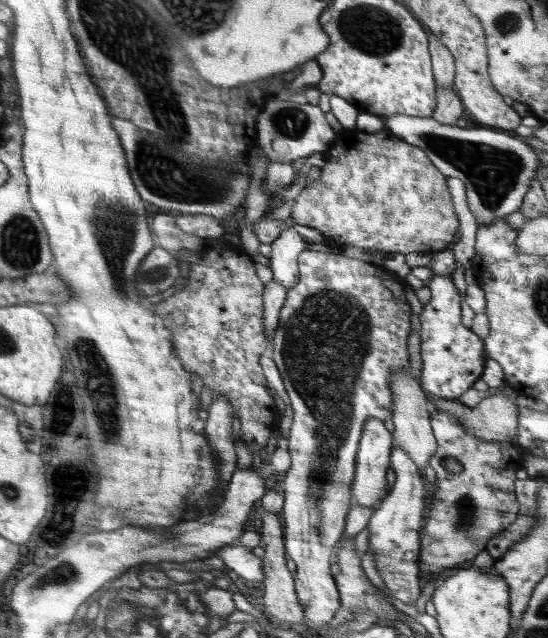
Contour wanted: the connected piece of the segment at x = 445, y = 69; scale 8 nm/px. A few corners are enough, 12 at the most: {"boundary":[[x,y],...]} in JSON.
{"boundary":[[428,32],[432,74],[441,88],[452,88],[455,60]]}

